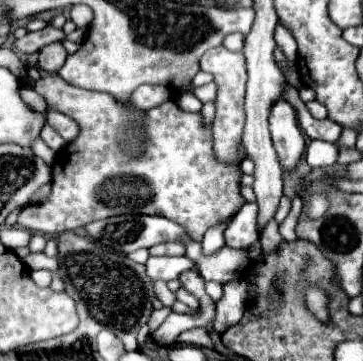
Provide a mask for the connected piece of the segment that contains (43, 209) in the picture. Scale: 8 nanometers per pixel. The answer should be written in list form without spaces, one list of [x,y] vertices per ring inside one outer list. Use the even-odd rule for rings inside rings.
[[[57,73],[43,75],[39,81],[35,81],[33,89],[47,99],[49,111],[61,111],[71,119],[75,119],[81,127],[81,133],[75,141],[71,141],[57,153],[49,199],[45,203],[33,203],[23,207],[19,211],[17,225],[37,233],[57,235],[63,231],[81,229],[87,223],[97,219],[107,219],[123,213],[135,213],[135,215],[145,213],[145,215],[165,215],[171,221],[179,223],[193,241],[201,241],[209,227],[223,223],[225,219],[233,217],[237,209],[241,209],[243,195],[239,191],[239,185],[241,185],[239,161],[237,163],[217,161],[213,153],[213,141],[211,141],[213,135],[211,135],[211,129],[205,129],[201,113],[181,111],[181,107],[175,101],[165,101],[145,111],[145,121],[141,127],[145,141],[141,145],[141,153],[137,157],[129,157],[129,153],[125,151],[125,143],[129,133],[129,111],[133,109],[127,103],[119,103],[109,93],[75,87],[63,81]]]

